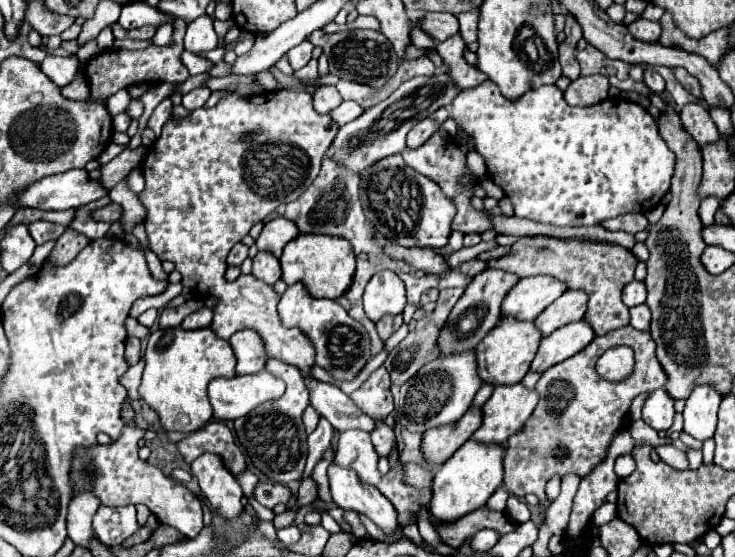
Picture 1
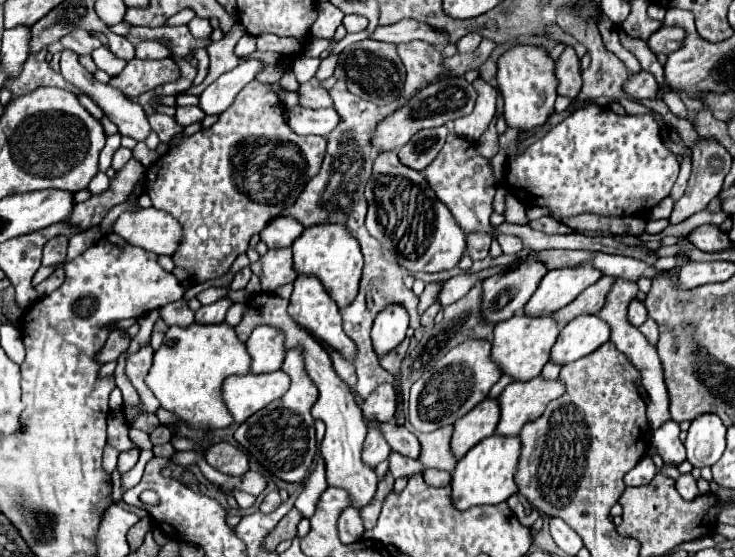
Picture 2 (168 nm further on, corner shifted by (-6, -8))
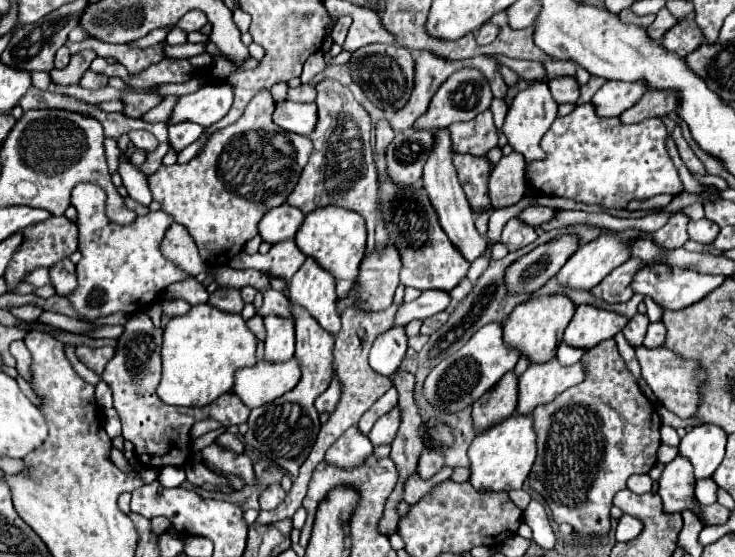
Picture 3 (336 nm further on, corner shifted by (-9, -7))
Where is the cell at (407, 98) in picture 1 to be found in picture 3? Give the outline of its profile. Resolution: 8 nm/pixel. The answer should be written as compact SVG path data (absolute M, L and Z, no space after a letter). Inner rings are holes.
M457 70L435 92L435 96L431 98L431 104L429 104L427 112L421 118L417 118L417 122L413 124L413 128L415 130L441 130L441 128L447 128L453 122L471 120L477 114L485 112L491 106L491 100L493 100L493 94L489 90L487 80L483 78L483 74L479 70Z

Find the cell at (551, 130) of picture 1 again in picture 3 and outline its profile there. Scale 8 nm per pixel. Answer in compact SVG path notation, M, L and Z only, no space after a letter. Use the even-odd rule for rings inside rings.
M589 102L589 104L581 104L581 106L575 106L575 110L563 118L557 118L555 120L557 124L553 124L553 128L543 136L543 142L541 142L541 148L545 150L545 160L535 160L535 162L529 162L527 168L525 168L525 176L527 176L527 182L533 186L529 190L533 190L535 194L545 194L545 196L559 196L559 198L571 198L575 202L583 202L583 204L601 204L605 208L627 208L627 204L631 200L647 200L647 198L653 198L657 194L671 194L671 196L677 196L683 192L683 184L677 176L677 170L673 166L673 160L669 158L667 150L665 150L665 138L667 138L667 130L665 130L665 124L659 120L659 118L645 118L643 122L639 124L623 124L619 118L603 118L603 116L597 116L595 112L595 106Z

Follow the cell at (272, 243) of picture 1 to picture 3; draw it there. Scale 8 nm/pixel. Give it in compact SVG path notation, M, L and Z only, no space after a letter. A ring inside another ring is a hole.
M283 204L277 210L265 214L265 218L261 218L259 236L263 238L263 242L269 242L269 244L289 240L297 234L299 226L303 224L303 218L305 216L301 210Z

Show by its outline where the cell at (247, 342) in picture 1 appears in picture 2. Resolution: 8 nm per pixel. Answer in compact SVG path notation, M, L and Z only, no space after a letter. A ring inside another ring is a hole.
M258 325L252 331L246 347L252 357L250 367L252 373L272 373L282 367L286 349L284 349L284 335L278 329Z

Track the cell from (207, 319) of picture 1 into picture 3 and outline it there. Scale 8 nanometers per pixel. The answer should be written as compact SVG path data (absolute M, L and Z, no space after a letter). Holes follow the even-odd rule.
M217 288L211 296L209 296L209 306L213 308L219 308L219 310L225 310L225 312L233 312L233 314L239 314L243 310L243 300L241 300L241 294L239 290L235 288Z

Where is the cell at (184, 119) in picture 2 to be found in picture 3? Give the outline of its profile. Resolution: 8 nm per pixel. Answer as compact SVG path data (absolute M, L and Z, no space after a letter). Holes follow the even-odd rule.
M177 122L169 126L169 144L179 152L191 142L195 142L203 130L205 128L201 128L201 124L195 122Z

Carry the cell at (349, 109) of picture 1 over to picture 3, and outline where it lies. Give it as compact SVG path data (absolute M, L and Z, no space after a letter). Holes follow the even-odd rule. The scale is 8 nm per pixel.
M277 102L273 112L273 122L277 126L297 132L301 136L309 136L317 126L317 106L315 104L297 104L297 102Z

